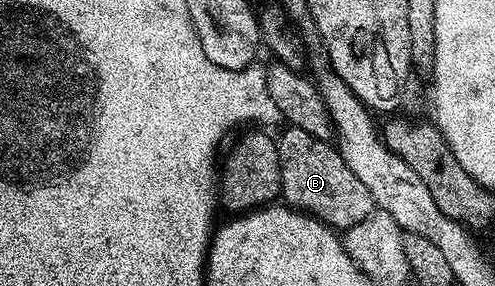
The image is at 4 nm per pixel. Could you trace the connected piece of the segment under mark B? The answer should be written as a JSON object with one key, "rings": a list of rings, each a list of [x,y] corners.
{"rings":[[[285,128],[284,134],[279,134],[278,144],[280,146],[280,191],[283,204],[299,209],[302,213],[307,213],[309,217],[317,217],[324,225],[331,225],[337,231],[343,231],[354,227],[354,223],[362,223],[366,215],[370,215],[376,209],[374,199],[370,191],[346,167],[342,159],[339,148],[335,144],[318,139],[314,135],[309,135],[307,131],[301,129]]]}

